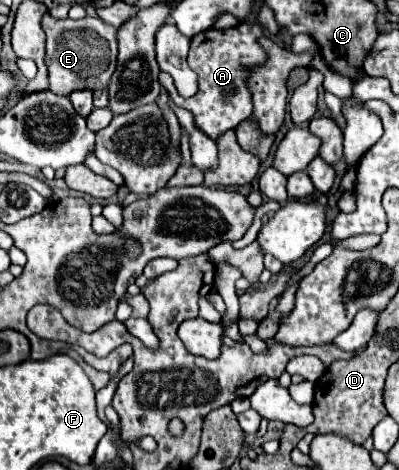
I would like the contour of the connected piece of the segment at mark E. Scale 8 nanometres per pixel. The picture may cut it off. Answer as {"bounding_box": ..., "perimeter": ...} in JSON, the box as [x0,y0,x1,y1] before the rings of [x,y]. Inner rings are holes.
{"bounding_box":[42,16,116,96],"perimeter":[[[44,16],[42,28],[46,32],[46,66],[50,72],[50,90],[60,96],[68,96],[74,90],[100,90],[108,86],[110,76],[116,70],[116,28],[100,18],[82,20],[54,20]]]}

